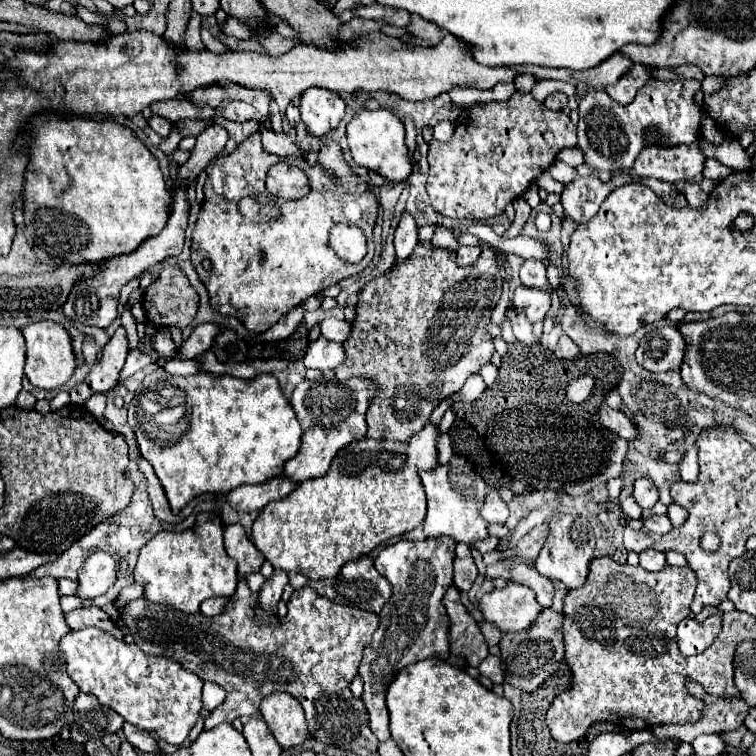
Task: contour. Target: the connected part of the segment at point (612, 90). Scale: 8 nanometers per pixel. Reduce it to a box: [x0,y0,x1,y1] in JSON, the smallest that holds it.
[605,65,651,105]

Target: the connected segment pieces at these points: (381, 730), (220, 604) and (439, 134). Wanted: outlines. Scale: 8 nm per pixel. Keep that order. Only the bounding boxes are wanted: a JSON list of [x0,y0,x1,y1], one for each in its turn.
[[359,537,455,741],[201,597,227,617],[433,121,455,143]]

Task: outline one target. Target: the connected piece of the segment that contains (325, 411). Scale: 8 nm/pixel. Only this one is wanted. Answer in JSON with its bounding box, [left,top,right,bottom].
[283,377,375,481]

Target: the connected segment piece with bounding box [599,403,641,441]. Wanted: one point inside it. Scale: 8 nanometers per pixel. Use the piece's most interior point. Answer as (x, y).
(617, 421)

